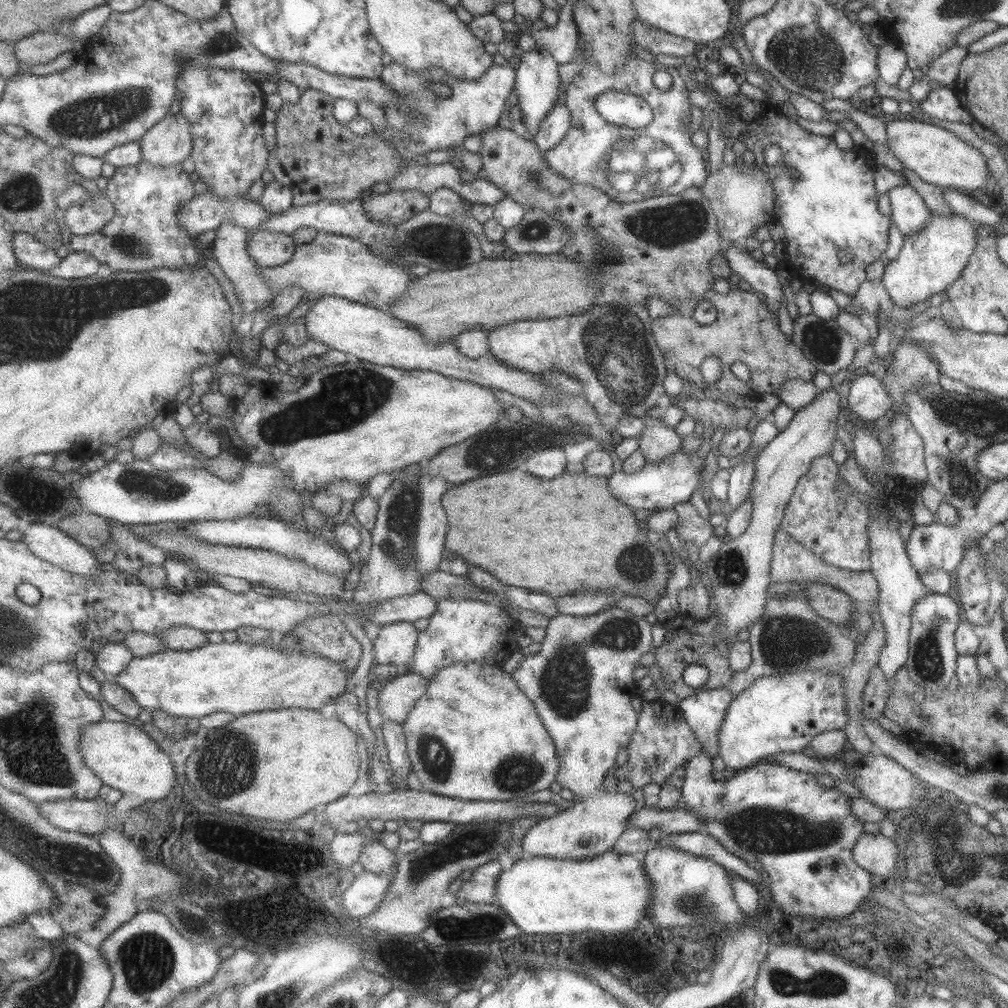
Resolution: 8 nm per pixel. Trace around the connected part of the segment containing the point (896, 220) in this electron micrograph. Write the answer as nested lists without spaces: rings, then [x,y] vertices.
[[[906,182],[895,184],[887,193],[891,206],[890,220],[904,238],[931,222],[933,215],[925,207],[921,196]]]

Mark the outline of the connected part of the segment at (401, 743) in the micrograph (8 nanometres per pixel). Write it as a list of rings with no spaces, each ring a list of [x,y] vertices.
[[[385,721],[384,736],[388,744],[389,760],[394,769],[392,775],[396,779],[398,788],[407,788],[405,781],[413,768],[411,768],[412,760],[408,753],[408,740],[403,726],[392,721]]]

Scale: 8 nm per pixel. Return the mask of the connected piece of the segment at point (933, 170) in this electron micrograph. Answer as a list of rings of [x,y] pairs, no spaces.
[[[917,118],[885,120],[885,145],[902,166],[911,170],[922,182],[971,194],[982,195],[985,191],[989,174],[984,156],[979,149],[966,144],[952,131]]]

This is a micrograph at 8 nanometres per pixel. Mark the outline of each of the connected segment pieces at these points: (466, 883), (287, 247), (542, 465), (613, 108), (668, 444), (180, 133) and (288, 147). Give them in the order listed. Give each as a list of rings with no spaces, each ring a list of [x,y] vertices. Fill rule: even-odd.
[[[493,860],[477,868],[469,880],[463,880],[456,902],[461,905],[467,901],[497,904],[497,882],[504,867],[500,861]]]
[[[259,230],[251,236],[249,251],[252,258],[261,267],[283,266],[294,256],[297,251],[297,244],[294,236]]]
[[[551,447],[529,456],[523,468],[541,478],[555,478],[567,470],[568,464],[563,447]]]
[[[610,90],[599,94],[594,104],[599,116],[615,126],[640,129],[653,118],[652,108],[640,95]]]
[[[647,414],[643,419],[643,430],[637,438],[638,452],[641,452],[647,464],[656,464],[672,452],[680,448],[681,437],[669,428]]]
[[[180,111],[169,113],[142,138],[143,161],[171,167],[185,162],[195,148],[191,123]]]
[[[305,90],[297,104],[285,103],[279,110],[276,122],[276,146],[269,156],[269,171],[274,179],[293,190],[294,206],[306,206],[320,201],[353,201],[375,184],[389,185],[401,175],[409,164],[401,153],[375,132],[369,135],[355,134],[349,125],[340,123],[334,113],[336,98],[321,90]]]

